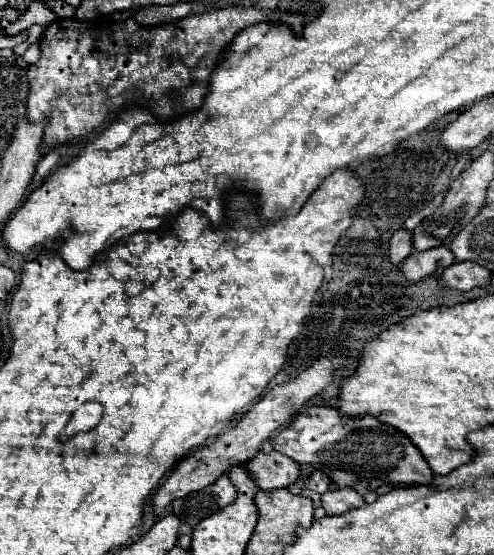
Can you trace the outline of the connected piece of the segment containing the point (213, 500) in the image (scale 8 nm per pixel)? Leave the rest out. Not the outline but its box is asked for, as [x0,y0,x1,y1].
[171,475,237,527]

